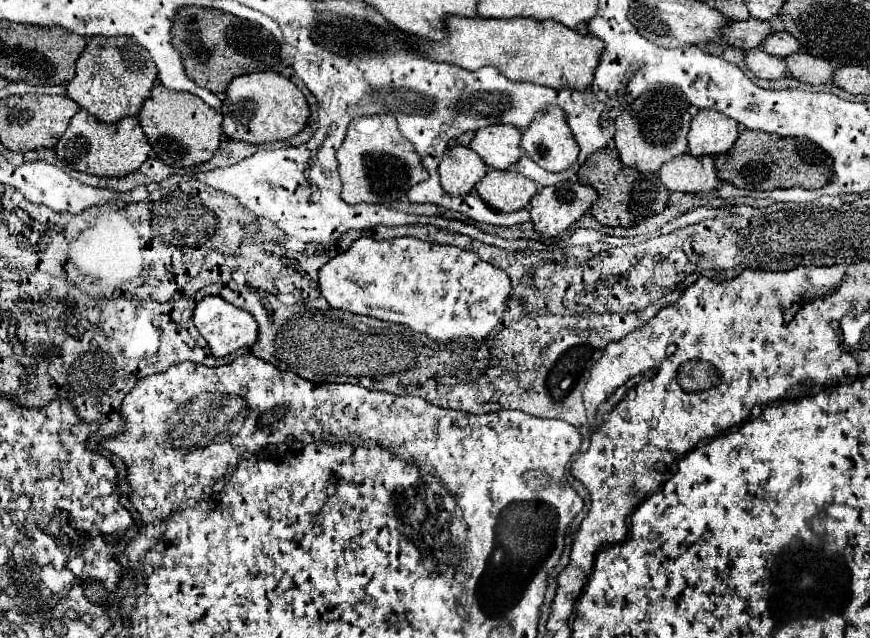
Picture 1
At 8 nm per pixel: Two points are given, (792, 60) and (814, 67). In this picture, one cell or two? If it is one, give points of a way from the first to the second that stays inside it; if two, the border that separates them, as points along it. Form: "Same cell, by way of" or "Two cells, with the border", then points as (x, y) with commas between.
Same cell, by way of (801, 66)

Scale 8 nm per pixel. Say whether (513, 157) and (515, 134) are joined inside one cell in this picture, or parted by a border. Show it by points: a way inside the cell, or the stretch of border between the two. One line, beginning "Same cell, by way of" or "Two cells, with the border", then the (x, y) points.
Same cell, by way of (502, 146)

